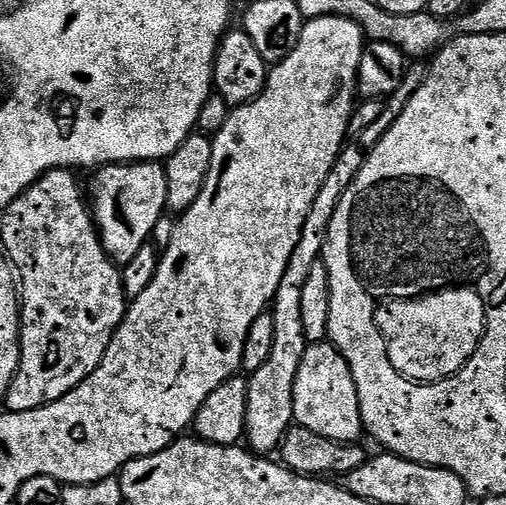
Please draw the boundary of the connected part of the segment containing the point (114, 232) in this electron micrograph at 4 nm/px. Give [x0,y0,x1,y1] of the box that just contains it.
[92,162,168,266]

